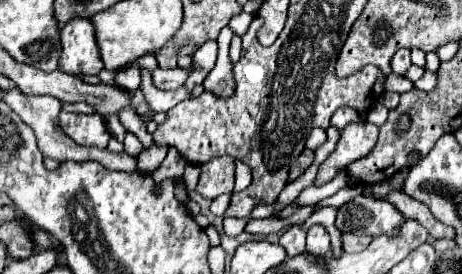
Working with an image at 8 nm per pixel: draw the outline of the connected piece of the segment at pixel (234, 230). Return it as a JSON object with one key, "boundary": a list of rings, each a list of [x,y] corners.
{"boundary":[[[224,218],[224,232],[228,236],[238,236],[244,232],[244,226],[246,226],[248,220],[240,220],[240,218]]]}

